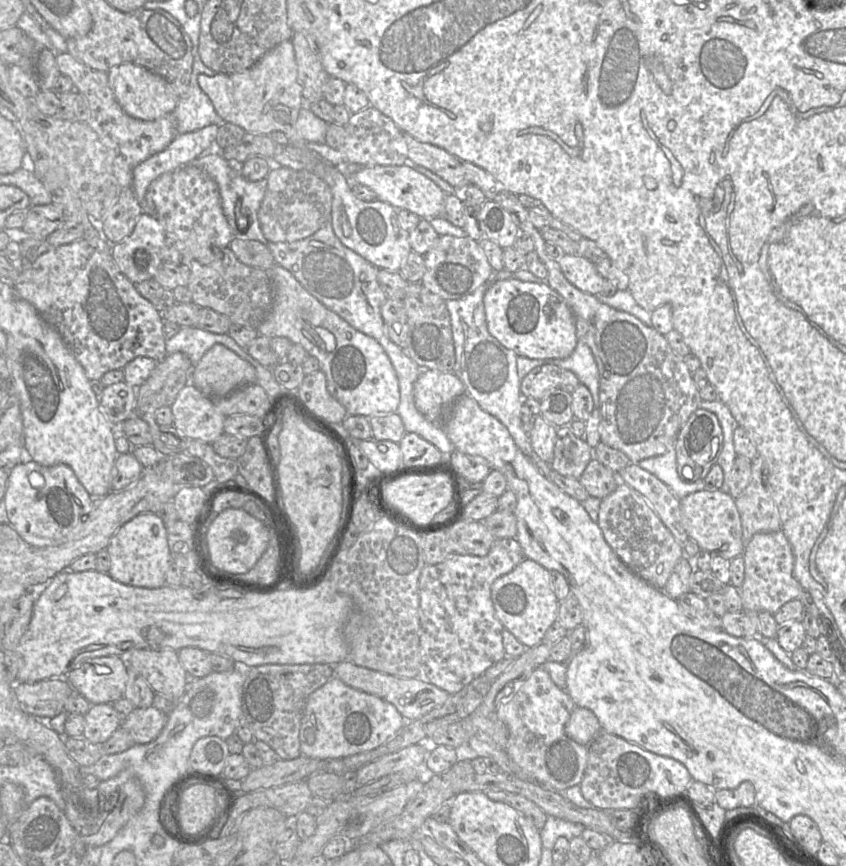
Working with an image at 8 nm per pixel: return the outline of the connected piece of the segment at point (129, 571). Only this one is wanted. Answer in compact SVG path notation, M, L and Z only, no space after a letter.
M141 513L122 525L106 550L110 556L109 576L125 585L160 588L166 585L166 572L172 562L167 528L157 513Z

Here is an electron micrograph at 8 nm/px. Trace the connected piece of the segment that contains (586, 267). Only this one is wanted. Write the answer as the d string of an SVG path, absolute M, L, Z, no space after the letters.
M564 254L558 263L564 277L576 288L590 295L602 294L604 279L584 256Z

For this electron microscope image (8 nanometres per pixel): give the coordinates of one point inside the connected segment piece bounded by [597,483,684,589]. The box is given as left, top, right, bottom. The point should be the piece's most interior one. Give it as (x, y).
(630, 526)

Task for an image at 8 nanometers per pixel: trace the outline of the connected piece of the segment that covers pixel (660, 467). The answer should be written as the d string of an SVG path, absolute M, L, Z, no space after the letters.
M671 448L662 455L641 460L637 465L665 483L679 500L691 493L706 489L702 479L687 483L680 478L675 448Z

